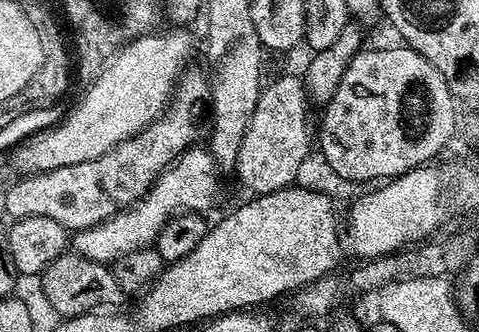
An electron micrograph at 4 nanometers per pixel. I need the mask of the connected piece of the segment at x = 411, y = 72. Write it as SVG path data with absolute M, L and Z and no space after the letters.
M403 44L384 46L381 50L368 49L362 48L354 56L354 60L350 60L346 72L342 72L342 84L338 84L338 92L334 92L332 99L323 107L324 115L321 116L320 122L318 118L318 154L320 150L321 156L328 161L329 168L338 177L345 178L348 182L372 182L368 184L376 184L381 180L391 180L416 166L426 164L428 154L435 153L435 150L439 149L444 141L447 141L448 134L451 134L452 104L451 98L448 98L448 91L444 87L446 76L442 76L442 72L438 72L438 68L434 68L434 64L430 64L430 60L426 60L426 56L414 52L409 46Z

